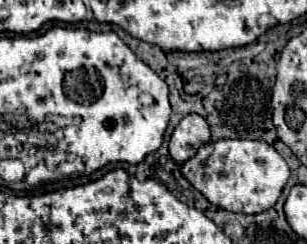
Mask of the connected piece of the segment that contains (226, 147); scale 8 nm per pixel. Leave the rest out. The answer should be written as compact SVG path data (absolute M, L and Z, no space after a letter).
M222 139L216 143L202 145L198 149L198 155L182 165L182 175L200 193L204 193L204 197L210 203L226 211L254 215L270 209L278 201L290 177L290 169L286 161L280 157L280 153L266 141Z

